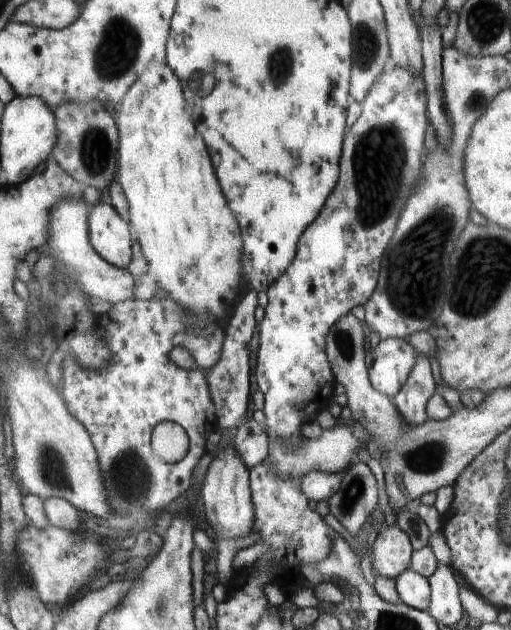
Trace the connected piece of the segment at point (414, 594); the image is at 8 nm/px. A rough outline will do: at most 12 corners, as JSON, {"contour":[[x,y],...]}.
{"contour":[[413,570],[396,578],[403,604],[428,610],[428,578]]}

